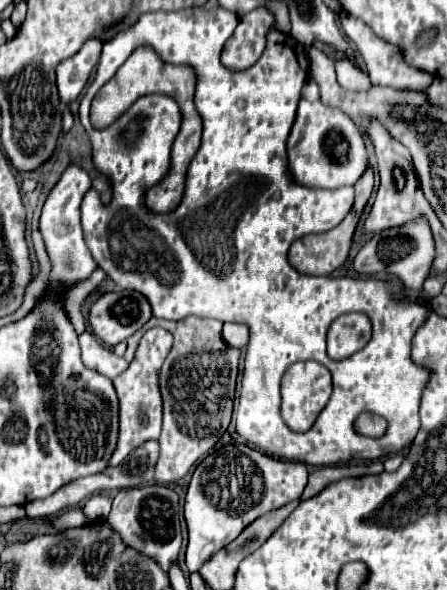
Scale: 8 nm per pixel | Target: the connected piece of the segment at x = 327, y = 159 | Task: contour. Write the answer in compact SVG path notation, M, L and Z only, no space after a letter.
M308 80L296 112L296 122L288 138L288 170L292 178L308 188L340 188L352 186L366 170L368 152L358 128L340 110L328 108L320 102L318 86Z

